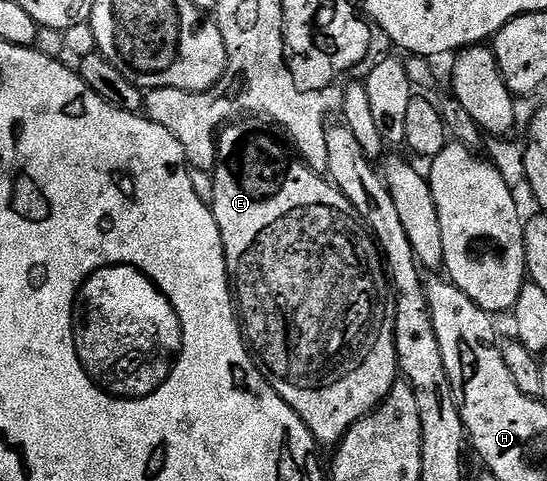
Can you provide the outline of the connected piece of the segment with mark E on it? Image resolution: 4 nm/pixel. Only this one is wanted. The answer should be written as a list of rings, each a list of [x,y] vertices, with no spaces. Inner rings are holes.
[[[237,119],[220,130],[216,143],[216,167],[211,172],[214,199],[210,208],[218,223],[218,231],[222,235],[224,257],[232,257],[228,276],[234,279],[234,301],[238,306],[238,317],[255,360],[262,366],[264,376],[274,387],[281,402],[296,414],[300,422],[306,423],[307,429],[312,432],[313,442],[320,444],[321,441],[324,445],[335,447],[344,438],[346,431],[354,427],[354,423],[373,413],[386,400],[388,392],[398,380],[396,302],[390,278],[386,272],[384,254],[381,253],[375,237],[372,236],[372,230],[360,218],[350,199],[346,199],[346,195],[338,192],[336,186],[321,176],[317,170],[312,169],[305,161],[301,161],[283,140],[280,142],[278,138],[271,137],[267,128],[269,129],[269,126],[260,119]]]

